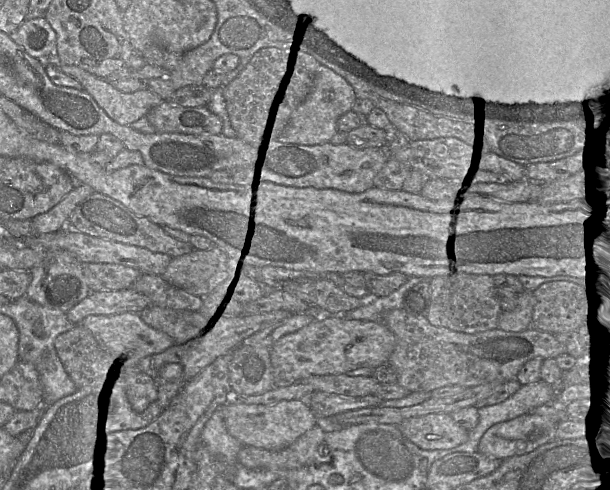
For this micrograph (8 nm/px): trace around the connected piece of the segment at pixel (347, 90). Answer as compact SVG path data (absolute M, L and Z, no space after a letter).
M322 66L320 86L302 106L302 113L290 127L285 138L286 145L317 146L331 143L338 133L340 118L350 111L354 111L357 97L353 87L333 70Z

